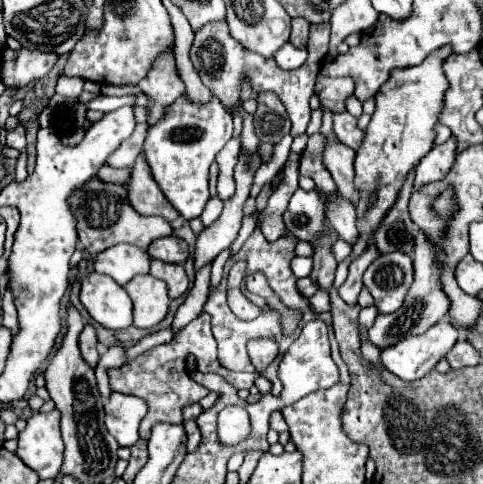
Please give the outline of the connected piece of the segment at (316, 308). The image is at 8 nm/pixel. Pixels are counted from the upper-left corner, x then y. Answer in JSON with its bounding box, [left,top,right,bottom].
[310,289,331,313]

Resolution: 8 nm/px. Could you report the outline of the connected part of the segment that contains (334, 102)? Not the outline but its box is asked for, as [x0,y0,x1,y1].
[315,74,353,112]

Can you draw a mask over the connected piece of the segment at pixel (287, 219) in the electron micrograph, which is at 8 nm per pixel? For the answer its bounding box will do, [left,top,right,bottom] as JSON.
[283,188,325,242]

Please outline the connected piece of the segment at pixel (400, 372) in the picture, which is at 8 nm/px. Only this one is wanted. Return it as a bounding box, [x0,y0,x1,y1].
[381,320,457,380]

